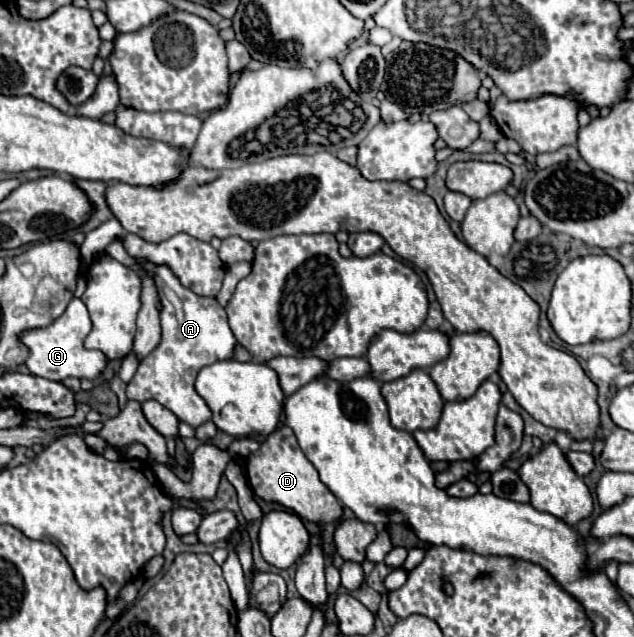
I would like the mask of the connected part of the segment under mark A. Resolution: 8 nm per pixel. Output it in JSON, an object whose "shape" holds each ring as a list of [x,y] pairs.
{"shape":[[[136,259],[136,263],[140,263],[146,277],[154,281],[162,303],[162,343],[138,365],[134,379],[128,383],[126,395],[138,403],[154,399],[170,409],[180,421],[198,427],[212,415],[204,399],[194,391],[194,379],[204,365],[230,359],[230,351],[236,343],[236,337],[228,327],[226,309],[214,297],[200,297],[186,289],[168,265],[156,265],[148,259]]]}

